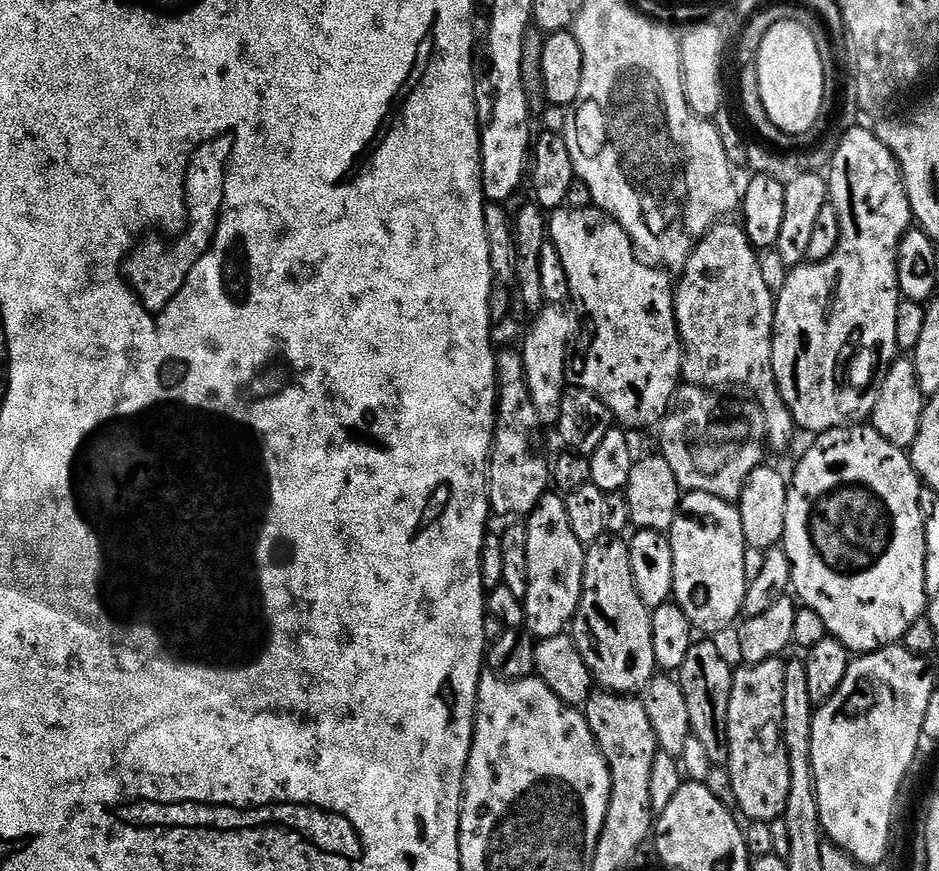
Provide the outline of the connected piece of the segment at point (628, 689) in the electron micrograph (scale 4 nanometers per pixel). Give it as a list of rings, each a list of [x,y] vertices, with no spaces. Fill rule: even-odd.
[[[611,534],[587,545],[584,553],[584,593],[580,599],[580,608],[570,625],[570,635],[589,671],[592,679],[601,689],[621,696],[636,696],[643,693],[652,677],[657,675],[654,658],[654,638],[652,637],[652,614],[638,598],[634,586],[634,574],[630,570],[630,550],[628,540],[619,540]]]

